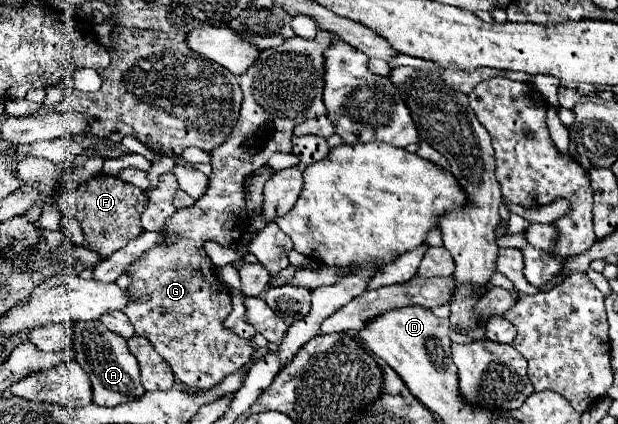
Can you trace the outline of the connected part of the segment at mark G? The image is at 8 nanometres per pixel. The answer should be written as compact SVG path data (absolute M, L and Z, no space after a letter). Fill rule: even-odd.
M318 31L318 35L310 41L302 37L292 37L284 41L278 47L260 51L256 63L240 77L242 85L242 109L236 127L232 129L230 139L220 145L220 149L214 149L212 155L212 173L206 195L196 201L188 209L178 209L166 223L166 243L150 249L150 253L136 261L132 269L128 271L132 275L132 283L128 289L132 293L140 293L140 301L128 305L124 311L130 319L130 323L136 329L136 335L146 337L154 349L168 361L178 381L182 381L188 389L206 391L212 385L220 383L228 373L234 373L242 365L254 359L254 347L250 339L244 339L236 335L232 329L224 327L226 317L232 311L230 303L230 289L218 281L216 267L212 261L204 255L202 243L212 239L220 245L232 245L234 241L240 241L242 235L248 231L250 219L246 217L246 205L244 205L244 181L248 175L252 175L256 169L264 167L268 159L274 153L290 153L292 151L292 131L298 123L306 119L314 119L320 115L326 115L326 105L322 101L322 89L324 89L324 51L334 43L334 33L330 31Z

